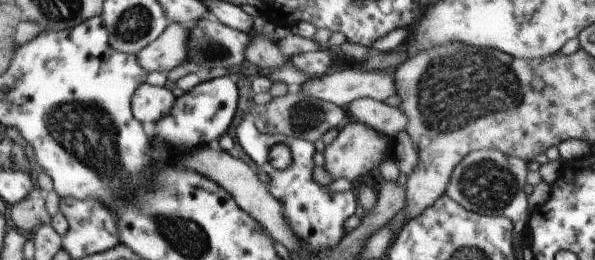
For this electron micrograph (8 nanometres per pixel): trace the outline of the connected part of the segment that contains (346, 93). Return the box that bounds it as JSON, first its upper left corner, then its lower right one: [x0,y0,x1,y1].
[294,67,395,109]

